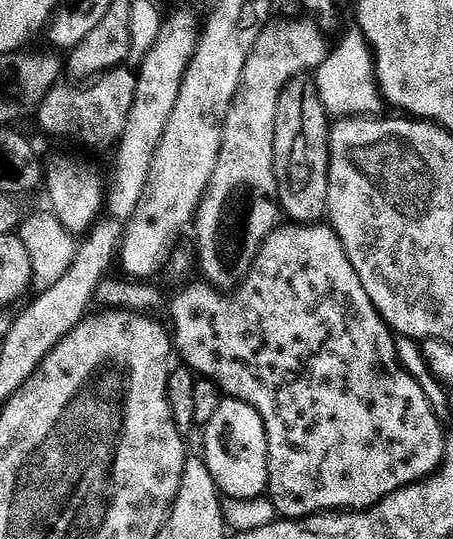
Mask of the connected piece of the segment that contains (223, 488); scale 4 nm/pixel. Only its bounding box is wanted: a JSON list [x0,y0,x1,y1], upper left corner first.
[201,399,268,499]

